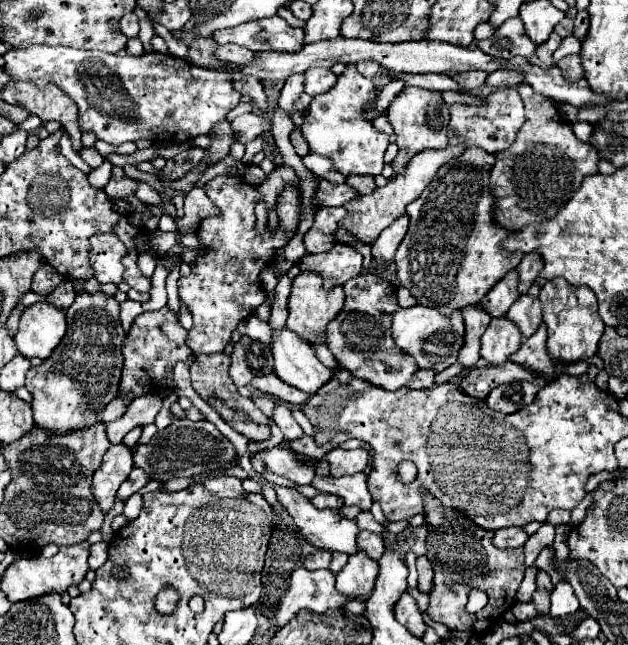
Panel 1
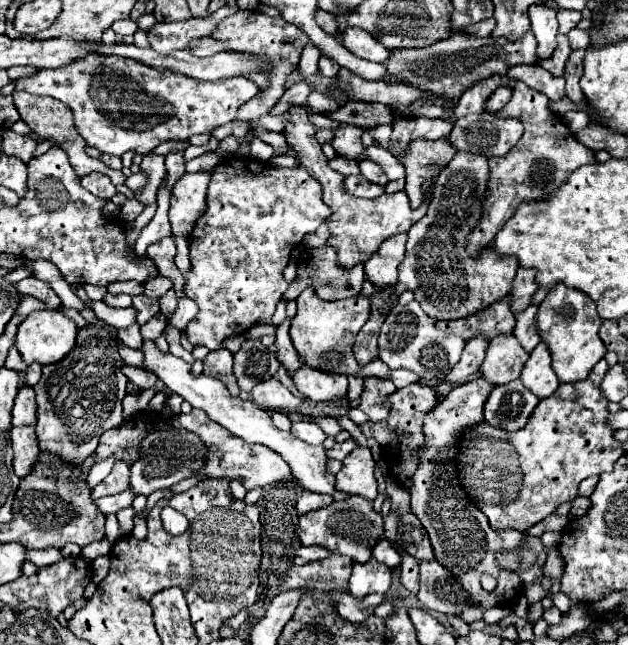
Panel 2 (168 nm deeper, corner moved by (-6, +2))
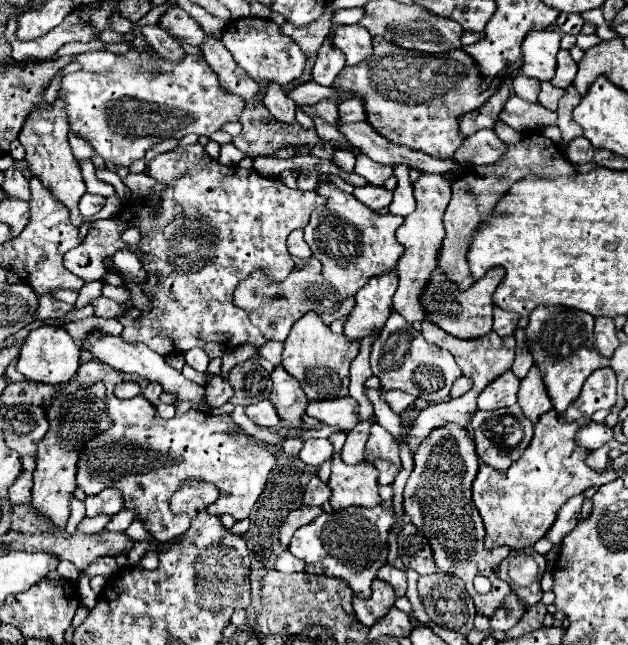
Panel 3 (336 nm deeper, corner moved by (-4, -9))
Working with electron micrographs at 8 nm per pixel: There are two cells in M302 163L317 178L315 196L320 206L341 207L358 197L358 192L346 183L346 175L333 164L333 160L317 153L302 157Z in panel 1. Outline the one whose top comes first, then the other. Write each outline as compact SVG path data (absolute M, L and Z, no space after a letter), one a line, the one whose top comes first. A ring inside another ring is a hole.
M308 153L302 157L302 163L310 173L314 173L317 181L326 180L330 183L343 184L346 182L346 175L341 173L333 164L333 160L317 153Z
M320 180L317 183L318 190L315 196L320 202L320 206L341 207L352 199L358 197L358 192L348 183L335 184L326 180Z

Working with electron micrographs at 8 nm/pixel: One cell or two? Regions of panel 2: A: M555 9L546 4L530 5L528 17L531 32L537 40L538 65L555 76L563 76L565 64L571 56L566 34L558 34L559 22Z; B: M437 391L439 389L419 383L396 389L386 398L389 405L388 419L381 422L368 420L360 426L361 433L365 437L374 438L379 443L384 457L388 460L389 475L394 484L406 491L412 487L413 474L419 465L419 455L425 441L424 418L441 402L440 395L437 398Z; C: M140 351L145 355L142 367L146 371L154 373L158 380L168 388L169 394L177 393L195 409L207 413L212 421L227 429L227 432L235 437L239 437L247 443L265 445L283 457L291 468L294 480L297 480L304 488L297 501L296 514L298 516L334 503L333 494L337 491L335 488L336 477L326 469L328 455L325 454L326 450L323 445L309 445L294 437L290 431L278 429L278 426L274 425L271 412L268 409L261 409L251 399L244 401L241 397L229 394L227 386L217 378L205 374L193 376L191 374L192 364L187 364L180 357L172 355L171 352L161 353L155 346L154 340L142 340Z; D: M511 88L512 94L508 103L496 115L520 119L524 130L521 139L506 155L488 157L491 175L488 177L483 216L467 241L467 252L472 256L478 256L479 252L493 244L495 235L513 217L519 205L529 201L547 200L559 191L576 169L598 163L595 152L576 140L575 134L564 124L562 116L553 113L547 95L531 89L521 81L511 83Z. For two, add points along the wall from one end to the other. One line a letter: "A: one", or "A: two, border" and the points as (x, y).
A: two, border (558, 34), (555, 37), (557, 41), (556, 47), (551, 54), (538, 60)
B: one
C: two, border (304, 490), (318, 492), (332, 496)
D: one

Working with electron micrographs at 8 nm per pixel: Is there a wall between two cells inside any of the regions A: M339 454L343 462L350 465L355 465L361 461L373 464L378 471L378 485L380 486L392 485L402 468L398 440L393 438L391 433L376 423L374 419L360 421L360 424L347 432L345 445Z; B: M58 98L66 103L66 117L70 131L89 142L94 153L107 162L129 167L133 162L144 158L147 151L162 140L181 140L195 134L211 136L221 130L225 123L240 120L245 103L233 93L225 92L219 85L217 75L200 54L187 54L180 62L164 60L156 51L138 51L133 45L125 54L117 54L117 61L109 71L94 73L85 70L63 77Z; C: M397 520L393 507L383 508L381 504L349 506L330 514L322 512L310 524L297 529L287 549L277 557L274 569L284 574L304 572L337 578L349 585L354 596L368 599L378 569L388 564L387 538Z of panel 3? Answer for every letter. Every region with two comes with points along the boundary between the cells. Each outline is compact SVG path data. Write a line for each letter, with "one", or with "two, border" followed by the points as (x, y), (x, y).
A: two, border (375, 422), (370, 426), (369, 437), (365, 443), (364, 460)
B: one
C: two, border (287, 547), (304, 563), (304, 571)

